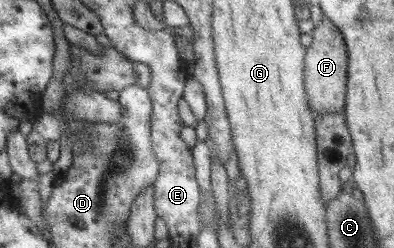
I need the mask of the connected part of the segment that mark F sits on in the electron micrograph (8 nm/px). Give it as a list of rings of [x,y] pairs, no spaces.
[[[323,16],[320,25],[311,32],[313,37],[306,49],[304,83],[307,102],[315,115],[342,112],[345,108],[348,81],[348,49],[339,29]]]

